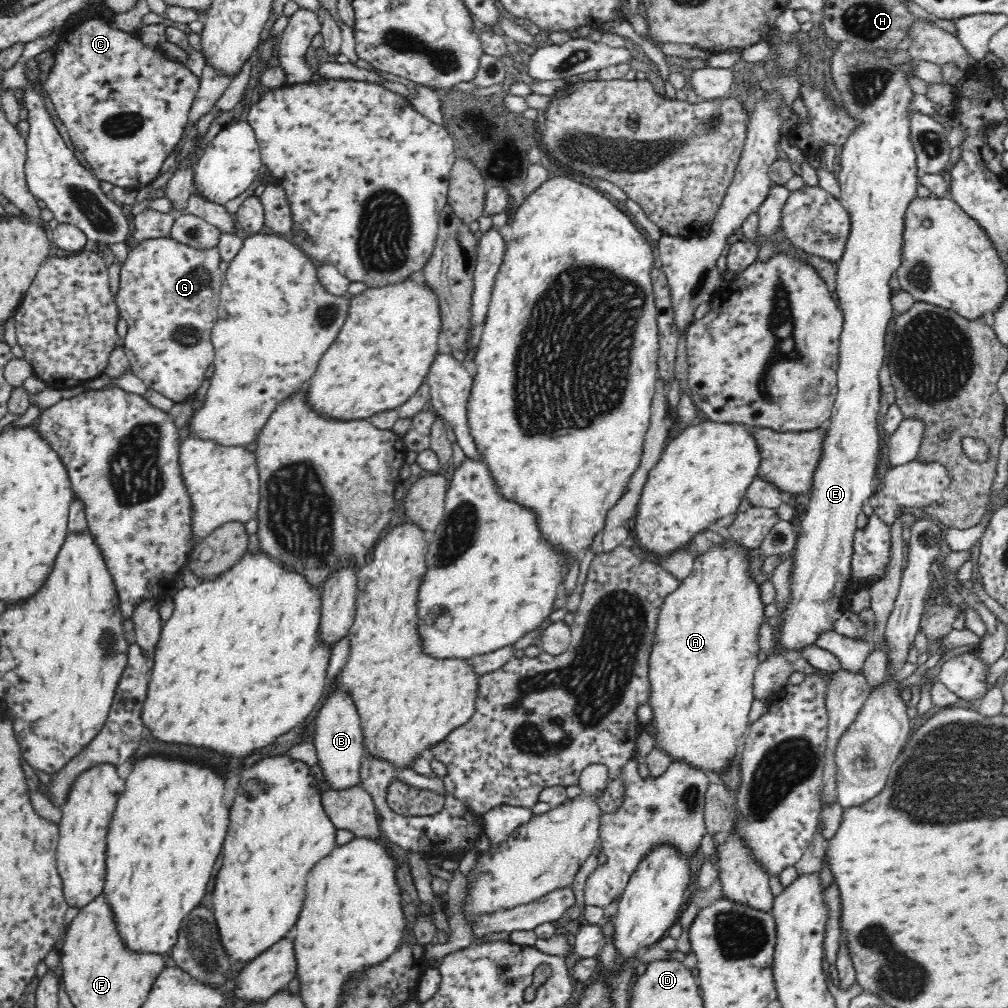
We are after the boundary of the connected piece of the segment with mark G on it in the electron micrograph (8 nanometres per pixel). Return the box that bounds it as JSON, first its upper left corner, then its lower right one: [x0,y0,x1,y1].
[115,236,224,402]

